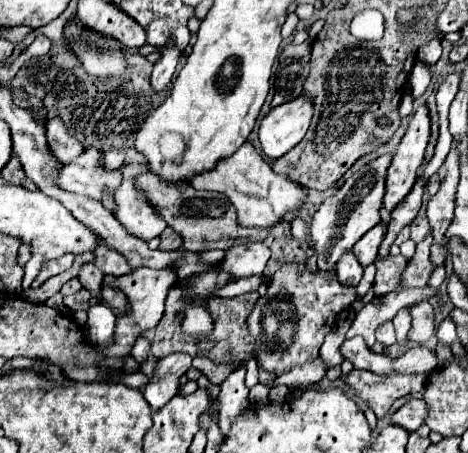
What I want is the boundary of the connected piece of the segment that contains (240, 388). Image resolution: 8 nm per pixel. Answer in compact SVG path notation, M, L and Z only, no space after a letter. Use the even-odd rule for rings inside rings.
M240 366L236 372L232 372L220 386L220 414L218 414L218 422L220 422L220 430L224 434L230 432L232 420L238 416L244 416L250 400L248 400L248 386L244 384L246 378L246 366Z

